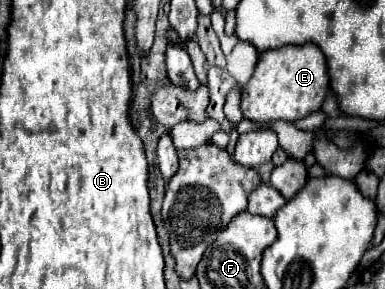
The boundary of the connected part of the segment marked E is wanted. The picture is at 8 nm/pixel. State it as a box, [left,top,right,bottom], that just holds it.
[241,44,329,124]

